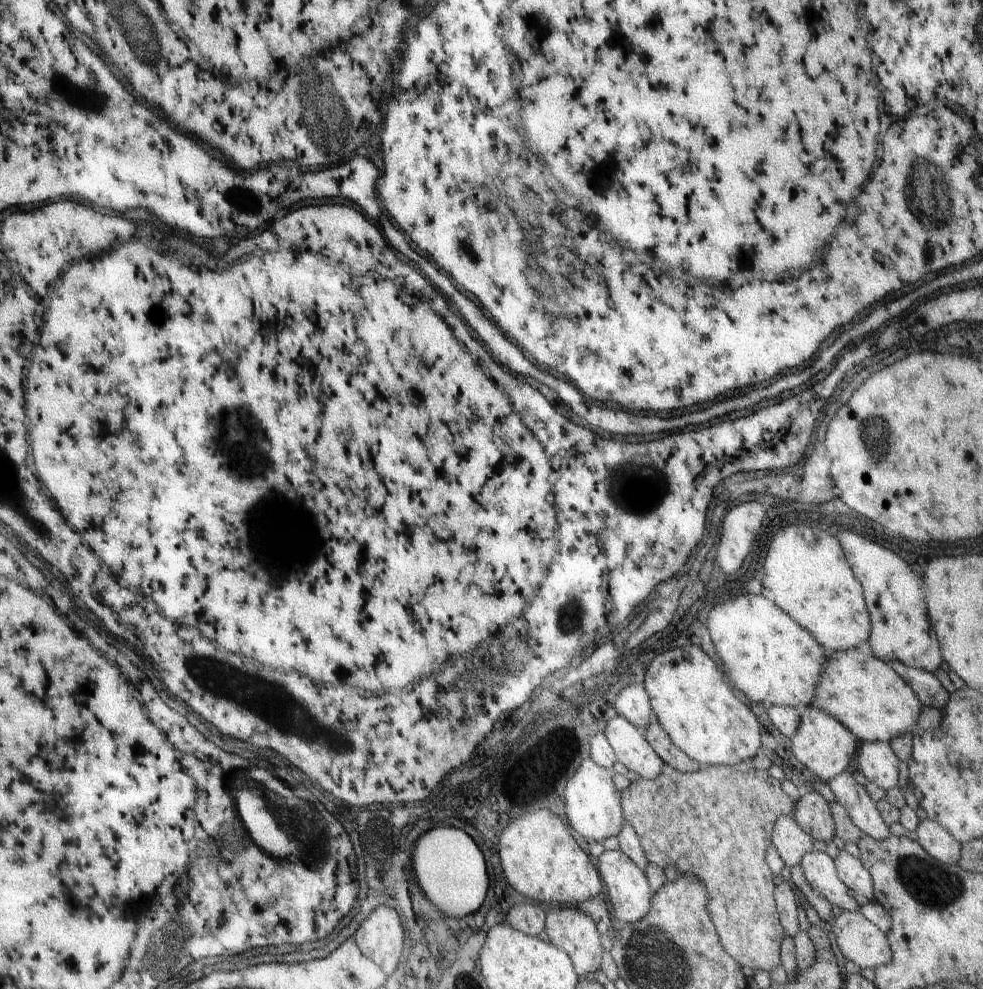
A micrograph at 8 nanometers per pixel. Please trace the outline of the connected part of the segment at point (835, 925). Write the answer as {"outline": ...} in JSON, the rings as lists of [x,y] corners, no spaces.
{"outline":[[[842,910],[831,919],[832,932],[839,950],[846,960],[859,968],[872,968],[885,964],[891,956],[886,934],[867,921],[859,910]]]}

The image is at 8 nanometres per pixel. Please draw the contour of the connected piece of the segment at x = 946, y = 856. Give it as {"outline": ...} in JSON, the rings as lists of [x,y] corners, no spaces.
{"outline":[[[925,817],[914,828],[916,843],[936,861],[956,864],[960,855],[960,842],[955,840],[939,823]]]}

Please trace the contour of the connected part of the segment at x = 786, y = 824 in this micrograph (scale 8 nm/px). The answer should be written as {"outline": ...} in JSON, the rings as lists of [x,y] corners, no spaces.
{"outline":[[[792,810],[780,816],[773,825],[770,844],[775,848],[785,867],[798,864],[800,858],[811,851],[824,851],[826,843],[809,836],[792,817]]]}

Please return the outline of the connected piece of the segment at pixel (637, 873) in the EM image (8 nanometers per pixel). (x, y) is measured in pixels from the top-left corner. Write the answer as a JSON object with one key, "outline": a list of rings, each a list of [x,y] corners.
{"outline":[[[603,851],[597,858],[597,872],[605,888],[608,912],[619,922],[630,924],[639,920],[649,910],[652,894],[648,889],[646,876],[621,851]]]}

